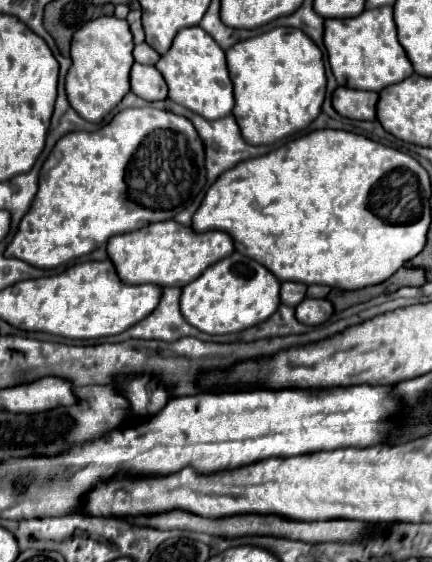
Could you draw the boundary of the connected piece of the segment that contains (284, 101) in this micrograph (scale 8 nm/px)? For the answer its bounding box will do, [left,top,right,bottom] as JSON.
[226,28,326,144]

